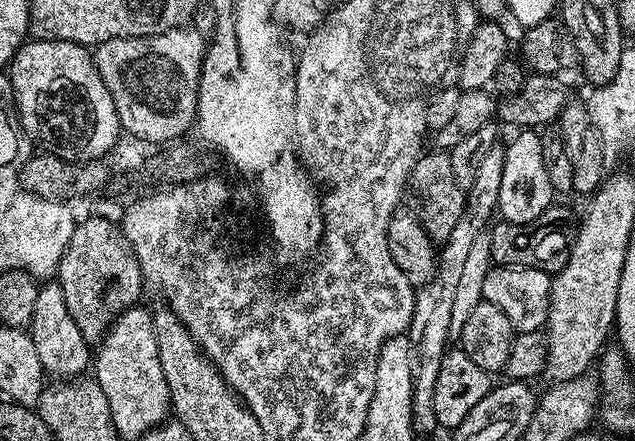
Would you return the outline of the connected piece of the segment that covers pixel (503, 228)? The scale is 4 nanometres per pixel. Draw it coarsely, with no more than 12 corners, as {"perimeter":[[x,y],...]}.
{"perimeter":[[551,204],[523,225],[488,233],[494,265],[559,273],[579,222]]}

